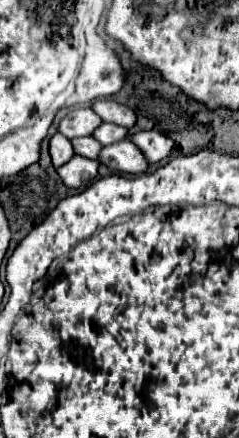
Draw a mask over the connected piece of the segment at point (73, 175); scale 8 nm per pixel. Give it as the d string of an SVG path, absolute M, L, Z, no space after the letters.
M73 156L65 166L61 166L57 172L63 180L63 184L67 188L85 188L89 186L95 176L97 176L97 168L99 162L97 160L89 160L85 156Z

